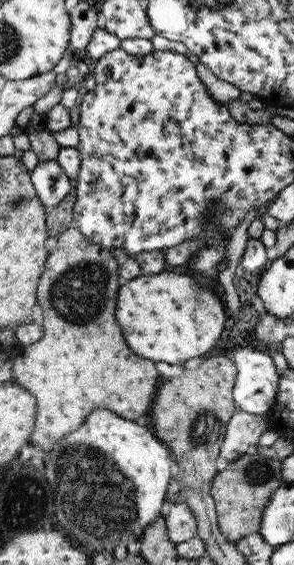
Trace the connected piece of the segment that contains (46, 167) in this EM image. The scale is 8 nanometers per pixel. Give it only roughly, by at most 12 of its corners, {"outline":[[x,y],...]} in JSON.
{"outline":[[56,159],[39,161],[29,175],[43,205],[71,191]]}

